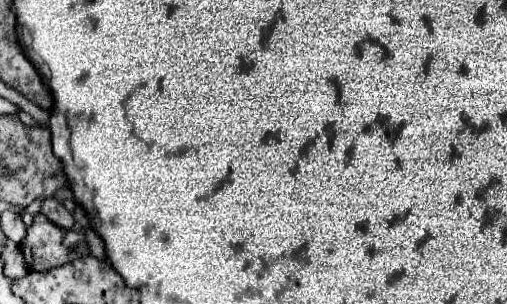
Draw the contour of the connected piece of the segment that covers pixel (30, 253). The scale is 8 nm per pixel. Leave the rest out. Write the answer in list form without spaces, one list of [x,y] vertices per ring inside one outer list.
[[[35,215],[27,235],[19,245],[23,259],[31,271],[49,271],[73,259],[89,255],[81,231],[65,231],[43,215]]]

